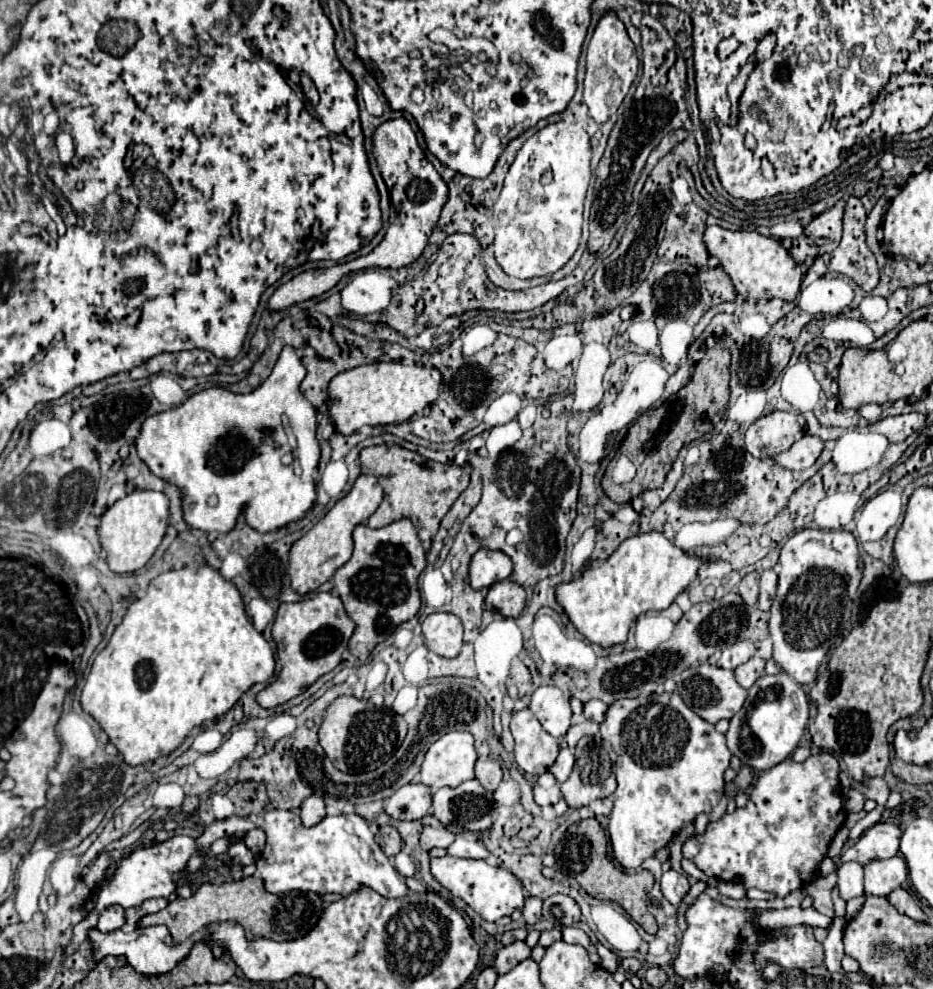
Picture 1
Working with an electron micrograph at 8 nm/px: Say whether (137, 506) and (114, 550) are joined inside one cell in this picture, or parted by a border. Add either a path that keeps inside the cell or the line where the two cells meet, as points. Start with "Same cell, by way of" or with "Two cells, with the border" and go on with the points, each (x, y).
Same cell, by way of (123, 527)

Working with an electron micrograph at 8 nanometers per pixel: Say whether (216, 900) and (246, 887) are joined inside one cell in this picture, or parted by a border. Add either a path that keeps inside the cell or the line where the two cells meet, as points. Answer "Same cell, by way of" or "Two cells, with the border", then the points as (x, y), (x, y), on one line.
Same cell, by way of (232, 896)

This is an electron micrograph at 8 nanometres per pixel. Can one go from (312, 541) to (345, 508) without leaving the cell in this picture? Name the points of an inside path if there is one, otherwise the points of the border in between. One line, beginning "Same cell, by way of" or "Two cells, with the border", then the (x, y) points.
Same cell, by way of (333, 532)

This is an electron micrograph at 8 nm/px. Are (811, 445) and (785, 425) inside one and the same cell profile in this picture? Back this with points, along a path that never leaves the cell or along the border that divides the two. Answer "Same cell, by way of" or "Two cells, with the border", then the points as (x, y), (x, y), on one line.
Two cells, with the border (775, 459), (781, 452), (788, 450), (795, 442), (803, 438), (806, 433)

